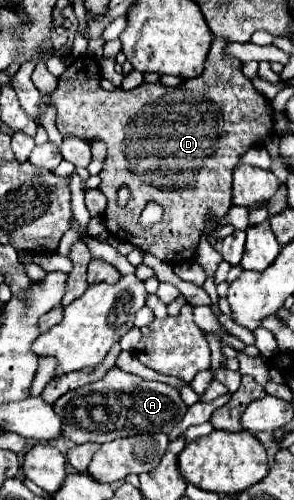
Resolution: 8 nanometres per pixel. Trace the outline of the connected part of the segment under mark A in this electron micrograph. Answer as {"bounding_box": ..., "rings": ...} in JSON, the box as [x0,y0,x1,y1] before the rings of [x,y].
{"bounding_box":[54,368,188,444],"rings":[[[114,368],[104,380],[70,390],[54,402],[54,412],[64,420],[64,438],[76,444],[110,442],[116,438],[164,432],[168,434],[186,414],[188,406],[182,402],[176,388],[162,382],[148,382],[140,376],[126,374]]]}

